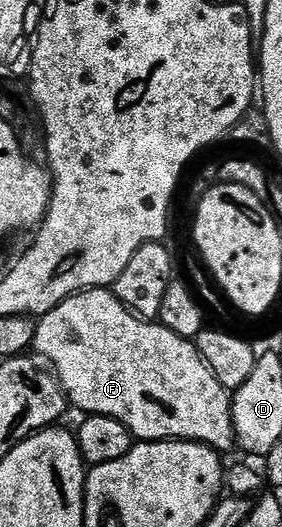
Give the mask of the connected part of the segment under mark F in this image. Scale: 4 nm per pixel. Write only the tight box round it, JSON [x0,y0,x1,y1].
[33,288,235,454]

